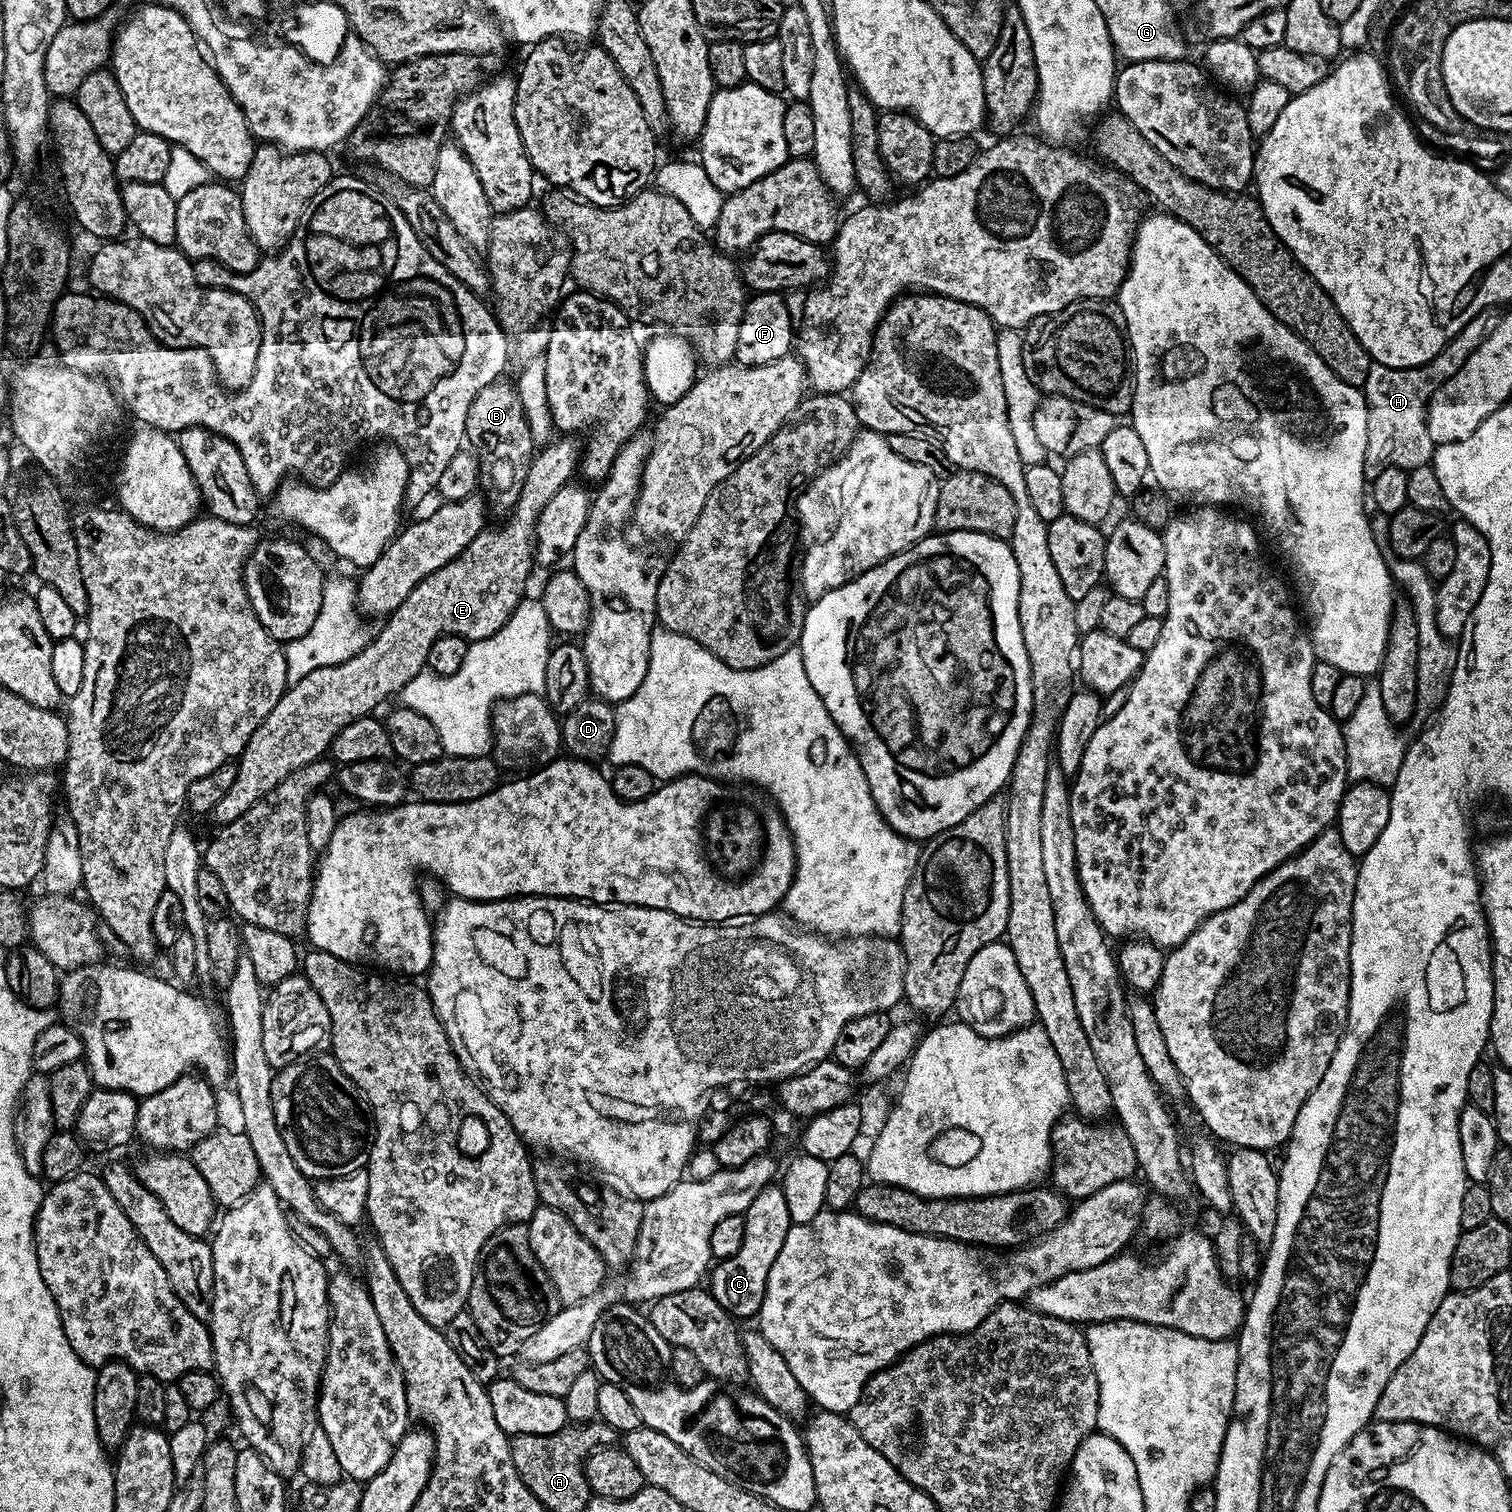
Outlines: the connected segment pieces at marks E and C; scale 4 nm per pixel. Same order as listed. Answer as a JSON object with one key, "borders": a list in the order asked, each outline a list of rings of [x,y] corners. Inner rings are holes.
{"borders":[[[[560,438],[557,444],[552,444],[541,452],[539,449],[533,455],[524,489],[510,515],[505,519],[509,520],[505,522],[504,528],[485,527],[484,531],[478,534],[478,538],[474,538],[474,542],[470,542],[470,546],[466,546],[466,550],[458,554],[458,558],[446,562],[446,566],[434,570],[432,574],[421,580],[397,610],[385,619],[386,624],[377,635],[375,633],[373,638],[369,639],[367,646],[358,655],[351,656],[342,664],[319,667],[318,670],[311,671],[305,678],[297,679],[285,689],[282,698],[278,700],[278,705],[274,706],[250,736],[249,742],[237,759],[233,785],[211,812],[211,817],[218,821],[219,825],[236,821],[242,813],[248,811],[255,802],[274,789],[291,772],[323,757],[331,749],[333,738],[343,726],[350,725],[360,717],[371,715],[384,700],[391,695],[392,697],[397,695],[411,678],[416,677],[427,667],[430,646],[439,636],[460,636],[469,642],[485,640],[498,634],[498,630],[506,626],[516,607],[525,599],[524,587],[532,576],[538,518],[542,510],[546,510],[550,498],[554,498],[558,490],[569,487],[571,480],[568,479],[574,474],[577,475],[582,448],[579,443],[576,445],[572,440],[575,439]]],[[[780,1186],[763,1188],[742,1215],[746,1222],[746,1238],[742,1238],[742,1247],[734,1258],[719,1261],[710,1272],[712,1297],[733,1318],[755,1317],[759,1313],[766,1294],[766,1282],[770,1278],[770,1266],[774,1266],[774,1258],[778,1258],[782,1242],[786,1242],[786,1234],[793,1225],[790,1210],[786,1207],[786,1194]]]]}

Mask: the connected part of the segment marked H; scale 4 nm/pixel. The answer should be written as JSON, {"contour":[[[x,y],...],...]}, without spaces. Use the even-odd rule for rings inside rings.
{"contour":[[[1478,315],[1472,319],[1446,347],[1433,358],[1429,364],[1423,364],[1417,368],[1391,368],[1385,364],[1373,363],[1372,369],[1368,372],[1368,377],[1363,386],[1364,400],[1368,403],[1368,425],[1366,426],[1366,458],[1364,467],[1368,470],[1379,470],[1382,468],[1417,468],[1423,464],[1429,463],[1434,451],[1434,445],[1430,438],[1430,430],[1426,430],[1424,421],[1428,401],[1432,399],[1433,394],[1439,390],[1443,384],[1470,358],[1470,354],[1478,345],[1484,341],[1486,335],[1486,324],[1484,328],[1483,315]]]}

